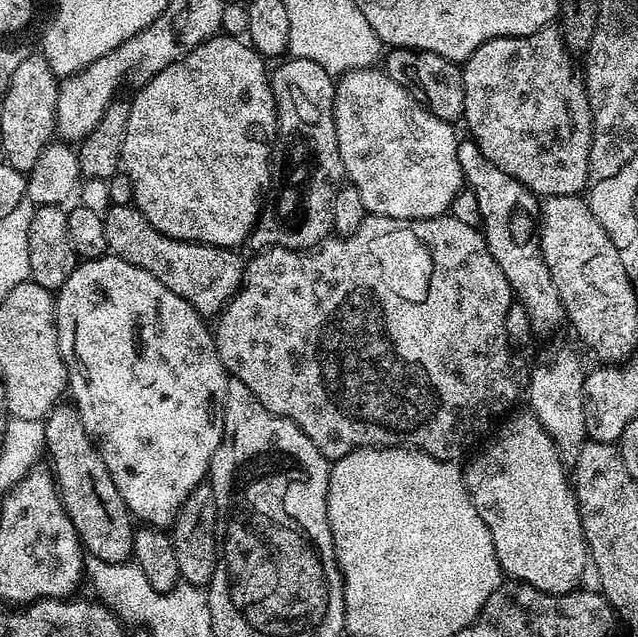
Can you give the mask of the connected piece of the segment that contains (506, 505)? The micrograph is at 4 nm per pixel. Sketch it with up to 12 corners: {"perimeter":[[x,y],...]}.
{"perimeter":[[512,417],[465,466],[498,564],[569,594],[588,568],[554,441]]}

